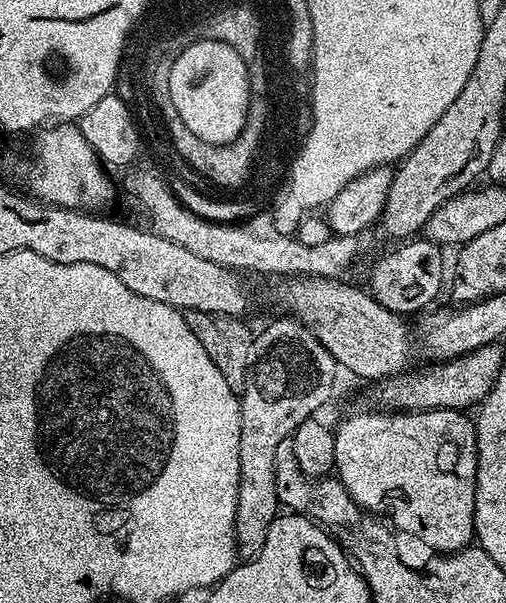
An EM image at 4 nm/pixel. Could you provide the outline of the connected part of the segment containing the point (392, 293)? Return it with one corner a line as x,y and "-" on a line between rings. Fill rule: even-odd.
419,238
395,246
397,248
385,253
371,268
369,291
377,302
381,302
381,306
385,306
391,312
417,314
426,306
434,305
439,287
442,284
444,287
445,276
443,280
443,256
439,253
442,252
440,245
426,238
417,239

